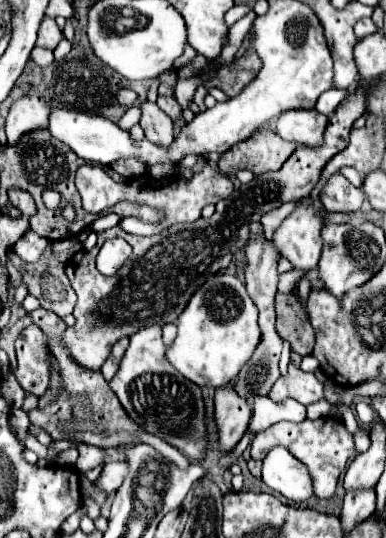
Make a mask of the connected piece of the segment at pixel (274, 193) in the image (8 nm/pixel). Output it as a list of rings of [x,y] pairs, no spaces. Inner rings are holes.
[[[358,88],[352,98],[340,104],[330,116],[322,146],[298,146],[280,170],[254,176],[254,180],[242,184],[234,192],[234,196],[218,202],[214,216],[208,220],[200,218],[192,224],[174,224],[154,236],[146,237],[124,232],[122,228],[115,226],[98,234],[98,244],[92,250],[76,252],[66,264],[66,274],[78,296],[74,306],[76,324],[62,334],[62,344],[68,348],[70,358],[86,370],[100,370],[110,356],[110,348],[122,336],[132,336],[148,322],[176,322],[190,296],[194,296],[194,292],[212,274],[216,274],[220,266],[228,266],[236,252],[246,246],[246,242],[250,240],[248,224],[252,218],[256,218],[258,222],[264,212],[278,208],[282,202],[296,202],[310,196],[312,188],[320,180],[322,168],[328,164],[328,160],[332,160],[332,156],[346,148],[350,128],[354,120],[364,112],[366,96]],[[113,236],[122,236],[132,246],[132,254],[114,276],[102,276],[94,266],[94,254],[98,253],[105,240]]]

